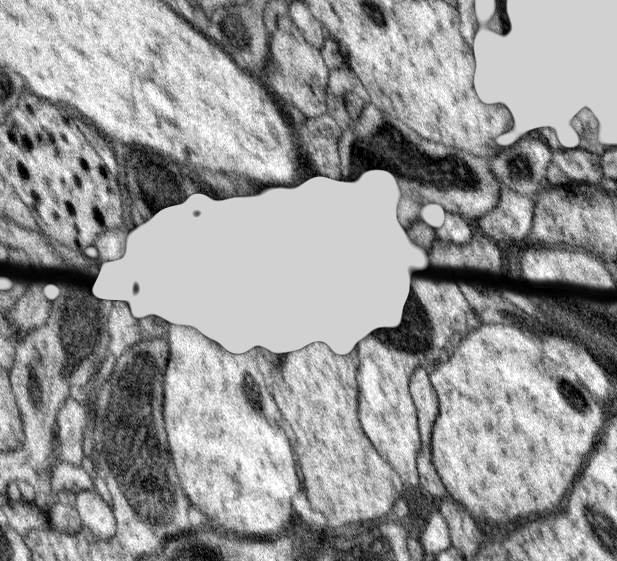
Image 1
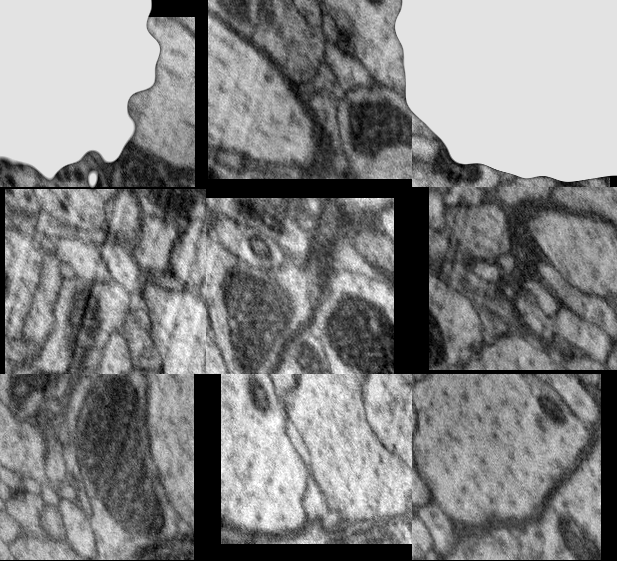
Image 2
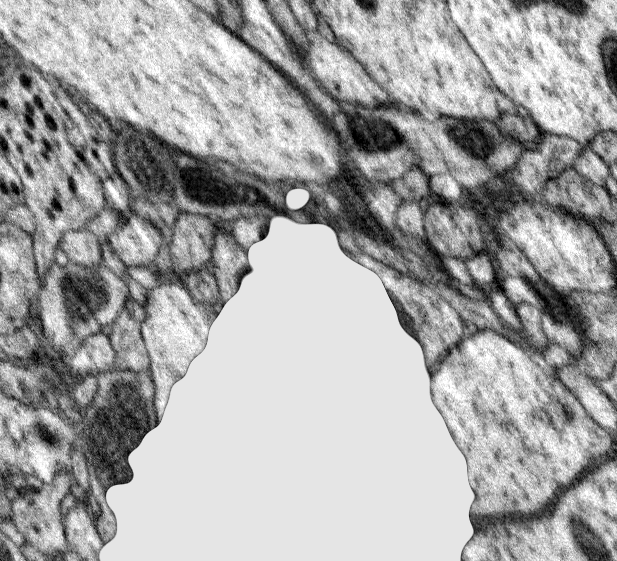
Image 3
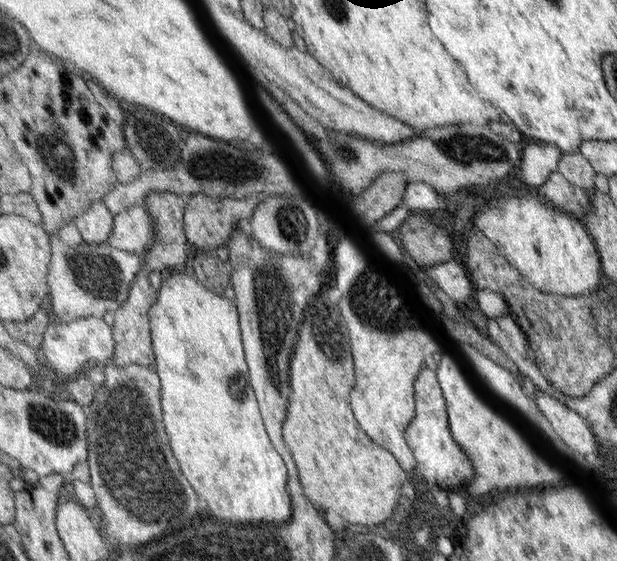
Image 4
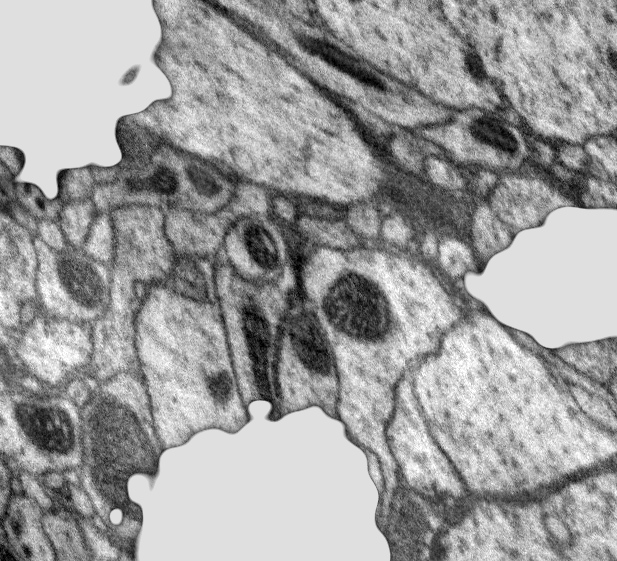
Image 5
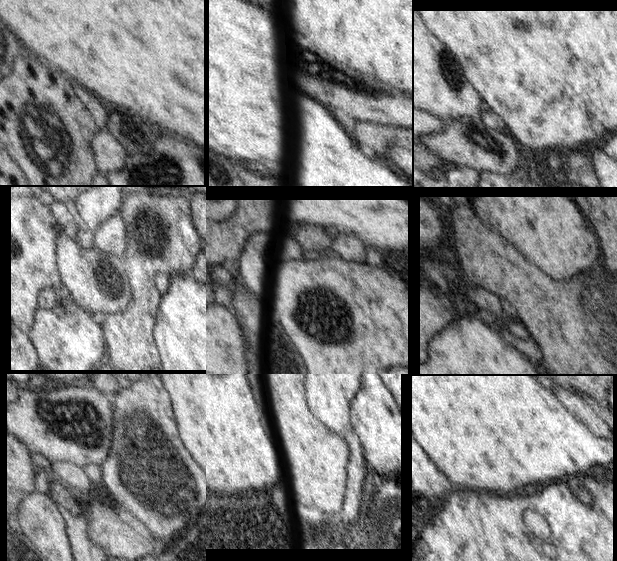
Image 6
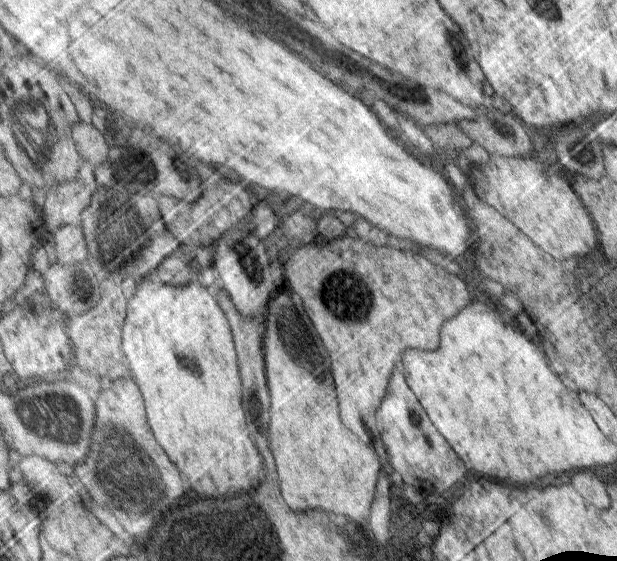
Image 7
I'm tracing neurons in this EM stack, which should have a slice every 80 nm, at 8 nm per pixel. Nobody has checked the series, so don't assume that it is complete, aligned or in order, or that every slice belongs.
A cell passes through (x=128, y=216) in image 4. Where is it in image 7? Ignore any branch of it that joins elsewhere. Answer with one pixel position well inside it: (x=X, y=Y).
(x=71, y=245)

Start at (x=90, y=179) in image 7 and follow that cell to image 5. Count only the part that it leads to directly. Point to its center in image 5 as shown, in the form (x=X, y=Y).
(x=76, y=220)

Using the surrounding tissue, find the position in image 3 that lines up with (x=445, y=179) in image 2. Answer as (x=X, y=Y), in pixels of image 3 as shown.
(x=453, y=161)

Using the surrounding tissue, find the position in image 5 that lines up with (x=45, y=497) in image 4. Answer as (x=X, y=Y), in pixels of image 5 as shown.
(x=42, y=500)

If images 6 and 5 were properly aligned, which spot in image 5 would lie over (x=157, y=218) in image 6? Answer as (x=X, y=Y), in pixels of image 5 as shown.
(x=130, y=224)

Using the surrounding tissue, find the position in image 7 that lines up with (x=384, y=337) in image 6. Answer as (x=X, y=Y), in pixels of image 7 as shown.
(x=410, y=323)

